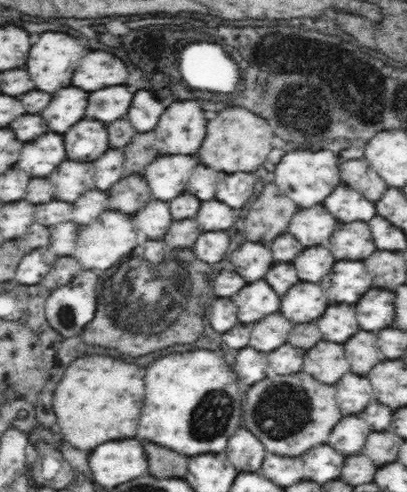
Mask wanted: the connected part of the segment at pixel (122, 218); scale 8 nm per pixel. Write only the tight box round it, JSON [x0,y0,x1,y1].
[75,212,139,270]

